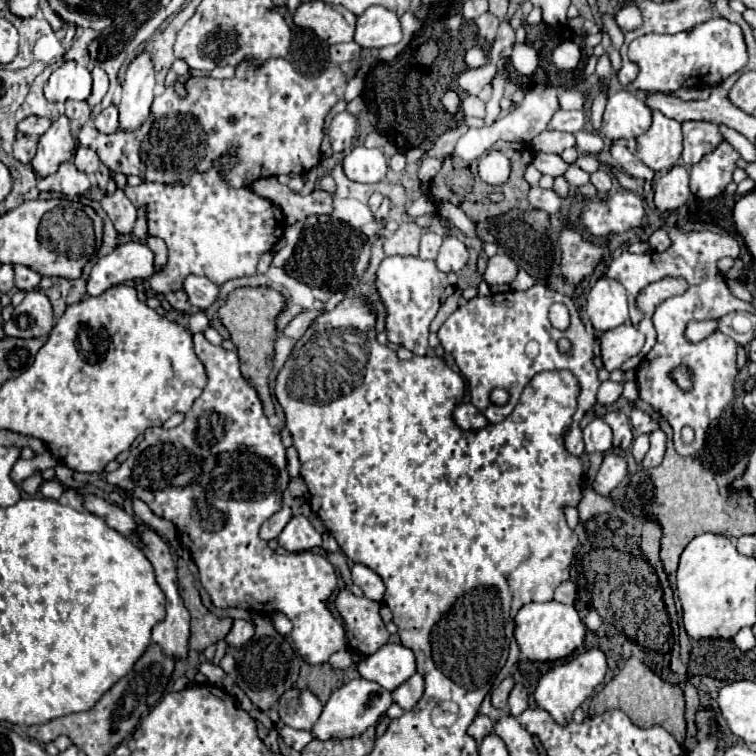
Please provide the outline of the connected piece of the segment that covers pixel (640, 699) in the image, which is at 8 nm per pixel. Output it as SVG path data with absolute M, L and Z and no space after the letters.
M629 658L623 666L623 670L605 684L605 688L591 700L591 712L593 714L603 714L605 710L623 710L631 722L639 728L651 728L651 726L663 726L679 744L683 744L685 740L685 700L683 700L683 692L679 686L673 686L665 680L661 680L657 674L653 674L647 666L641 668L629 668L629 664L633 664L635 658Z

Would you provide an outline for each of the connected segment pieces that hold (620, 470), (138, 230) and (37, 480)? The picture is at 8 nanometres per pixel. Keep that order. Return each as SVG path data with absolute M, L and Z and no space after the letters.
M611 450L603 458L603 464L601 464L601 468L597 472L597 478L593 482L593 490L607 496L623 480L625 474L627 474L625 456L617 450Z
M139 208L137 210L137 222L135 222L135 228L133 228L133 234L139 238L139 240L145 240L147 238L147 210L145 208Z
M40 473L28 477L20 484L20 489L25 490L29 495L35 495L39 492L39 486L43 484L43 478Z

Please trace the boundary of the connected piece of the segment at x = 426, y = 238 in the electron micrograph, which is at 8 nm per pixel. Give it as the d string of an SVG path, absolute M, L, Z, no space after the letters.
M425 232L425 234L421 236L419 258L421 258L421 260L435 260L441 242L443 242L443 236L441 236L439 232Z

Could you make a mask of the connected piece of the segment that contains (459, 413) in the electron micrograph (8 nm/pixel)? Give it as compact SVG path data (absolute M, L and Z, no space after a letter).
M459 404L455 408L455 422L461 430L477 430L477 428L485 428L489 424L489 420L473 406L473 404Z

